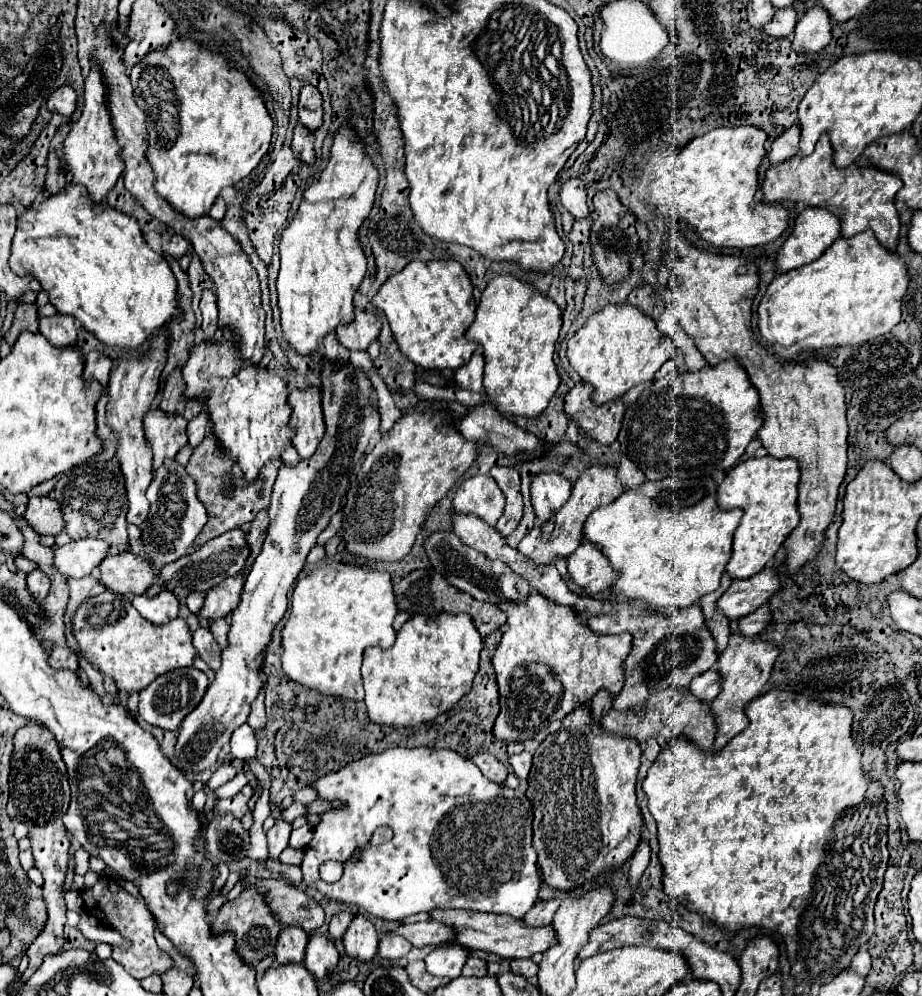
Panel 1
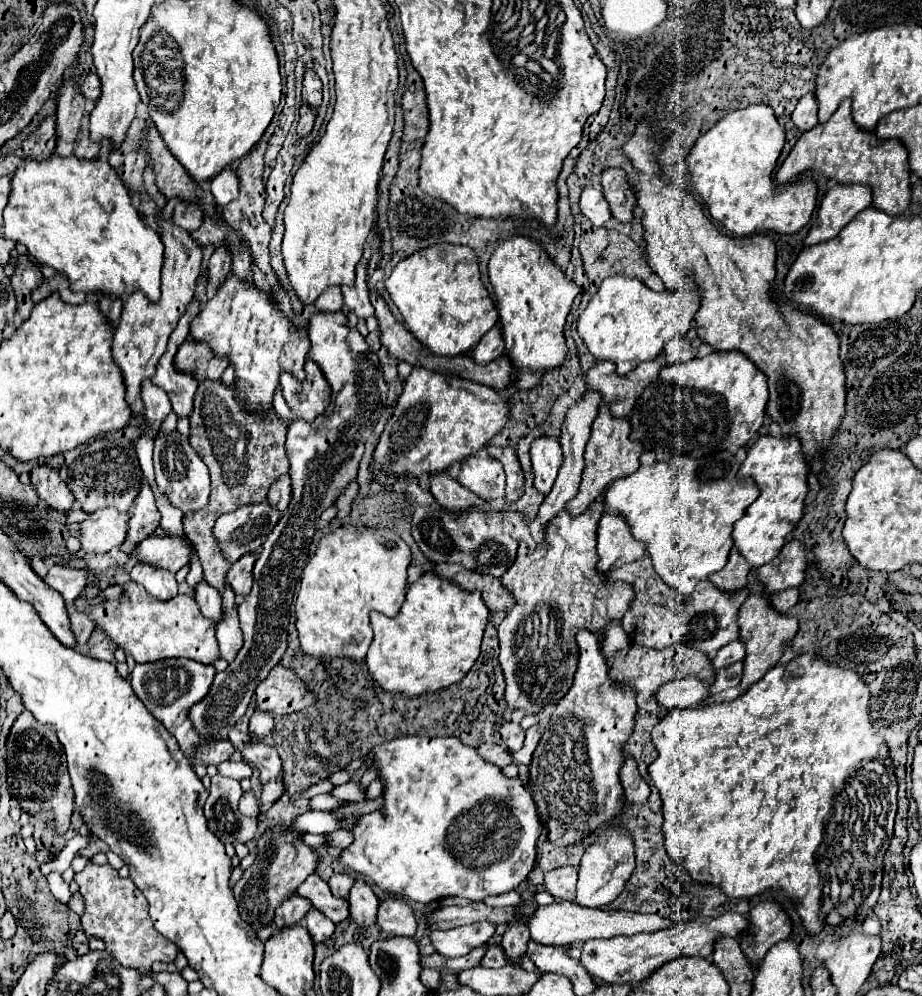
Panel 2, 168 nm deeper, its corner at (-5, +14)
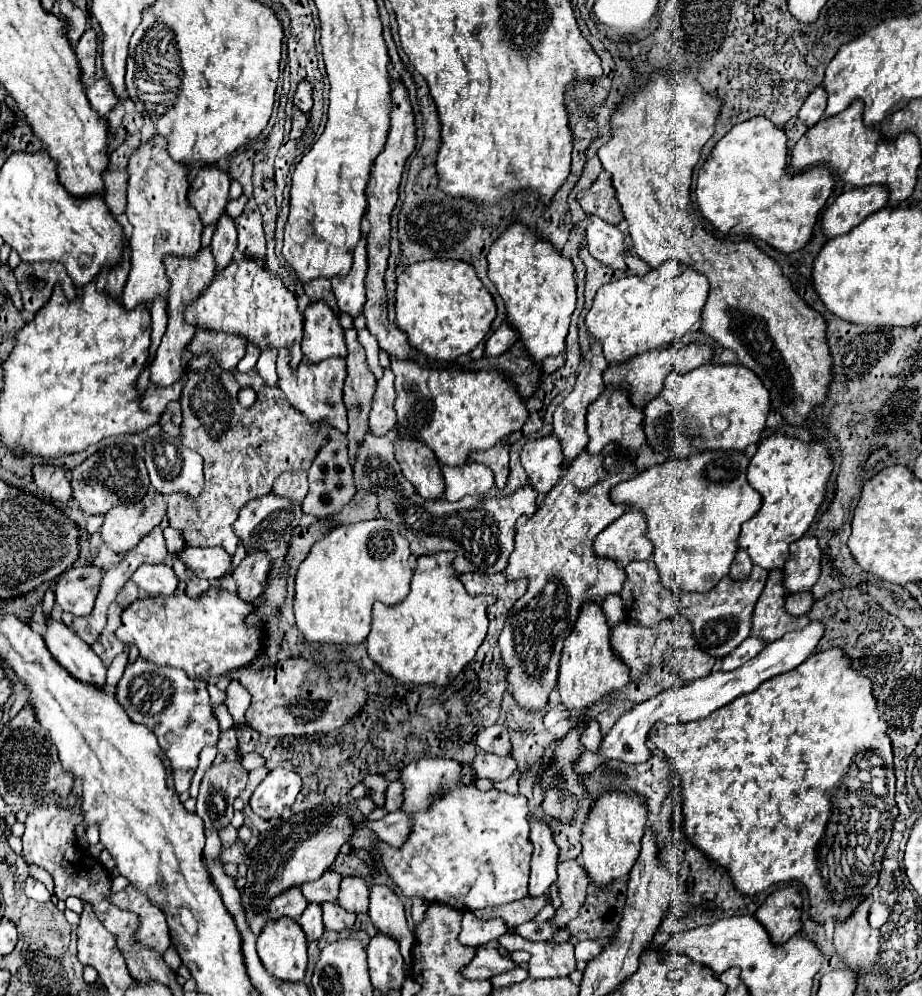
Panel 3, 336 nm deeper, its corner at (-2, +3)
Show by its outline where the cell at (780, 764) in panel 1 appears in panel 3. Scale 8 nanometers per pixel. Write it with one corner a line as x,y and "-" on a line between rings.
826,649
814,653
800,667
764,681
756,691
734,699
726,707
720,707
718,711
710,713
706,719
690,721
690,723
672,723
672,725
658,721
652,725
648,739
654,741
654,747
664,751
664,755
674,763
676,775
682,781
680,789
682,789
684,831
688,839
714,863
726,867
730,871
730,877
734,879
734,885
742,893
754,895
754,893
762,893
764,889
776,883
800,881
808,889
810,915
818,923
824,923
826,917
846,919
848,913
862,903
862,899
870,897
872,889
878,883
878,871
882,865
884,851
890,843
892,823
898,815
898,807
894,801
896,777
892,763
892,743
890,737
886,735
886,721
882,721
876,711
876,697
870,691
870,679
852,669
852,661
848,661
848,655
844,651

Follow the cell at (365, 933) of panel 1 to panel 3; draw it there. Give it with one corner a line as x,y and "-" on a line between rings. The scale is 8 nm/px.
344,877
340,883
340,893
336,903
350,913
368,911
368,887
360,877

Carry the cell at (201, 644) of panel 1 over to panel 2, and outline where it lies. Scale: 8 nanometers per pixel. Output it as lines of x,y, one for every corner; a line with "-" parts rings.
201,582
195,590
195,600
203,616
209,616
209,620
221,620
221,594
215,588

